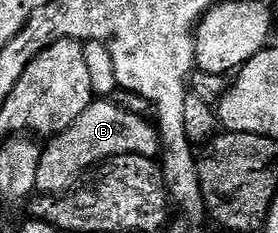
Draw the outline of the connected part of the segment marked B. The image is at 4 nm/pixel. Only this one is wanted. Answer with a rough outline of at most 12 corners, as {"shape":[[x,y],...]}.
{"shape":[[100,98],[40,153],[36,192],[87,168],[159,157],[159,131]]}

